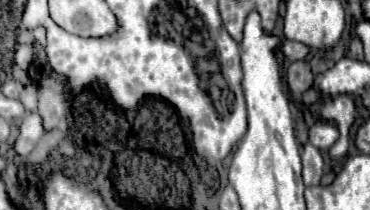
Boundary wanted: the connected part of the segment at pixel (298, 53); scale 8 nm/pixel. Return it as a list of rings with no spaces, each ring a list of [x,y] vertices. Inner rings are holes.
[[[284,39],[284,41],[282,41],[280,51],[282,51],[282,55],[284,55],[288,61],[306,59],[306,57],[308,57],[308,53],[310,53],[310,49],[308,49],[306,45],[296,43],[296,41],[288,41],[288,39]]]

